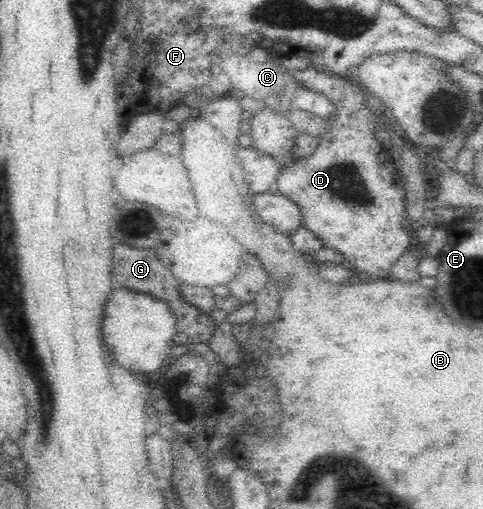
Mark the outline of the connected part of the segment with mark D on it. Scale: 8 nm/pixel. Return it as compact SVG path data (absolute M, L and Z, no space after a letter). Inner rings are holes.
M313 68L300 76L307 85L331 101L335 114L323 117L326 132L317 136L318 149L313 155L295 159L291 164L282 166L274 191L297 204L306 229L323 242L324 260L332 256L349 266L359 278L389 278L393 264L414 241L408 221L414 216L416 197L413 187L400 182L395 152L383 141L384 136L393 131L392 122L353 79Z

